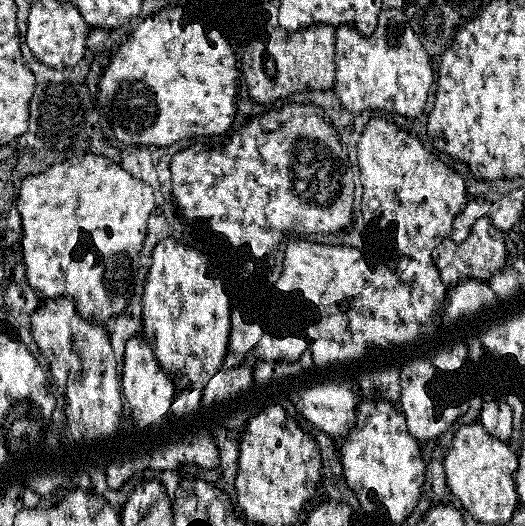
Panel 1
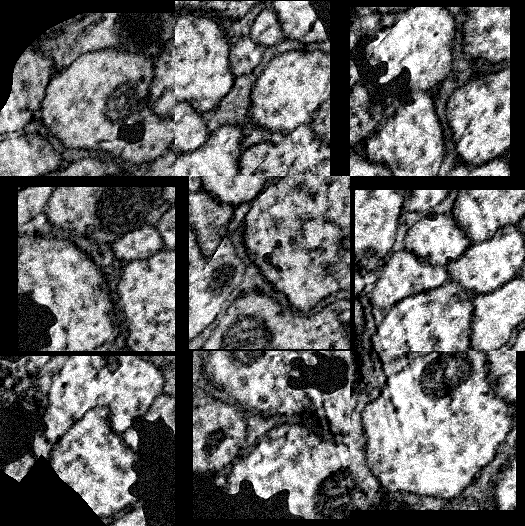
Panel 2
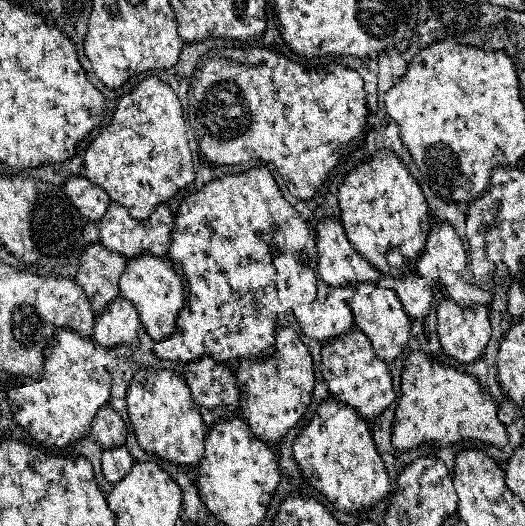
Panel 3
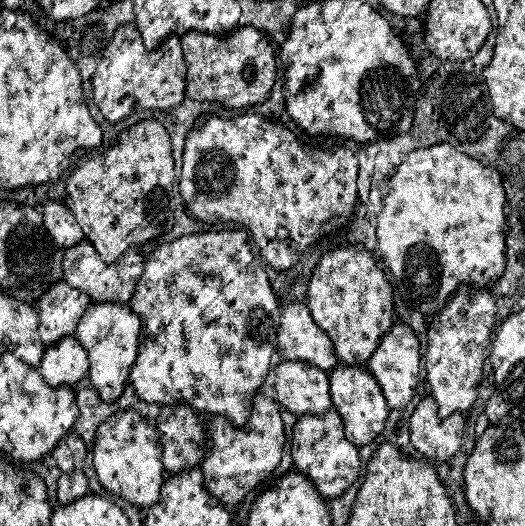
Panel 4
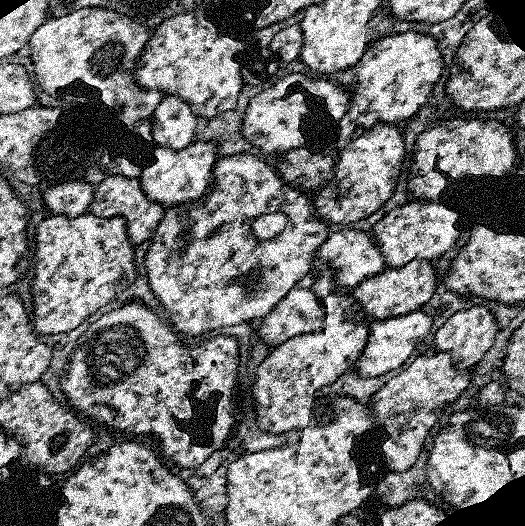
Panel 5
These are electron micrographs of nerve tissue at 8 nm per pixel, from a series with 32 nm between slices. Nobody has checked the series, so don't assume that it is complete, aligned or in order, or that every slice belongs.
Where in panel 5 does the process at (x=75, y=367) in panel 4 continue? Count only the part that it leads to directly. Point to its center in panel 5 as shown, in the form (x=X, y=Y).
(x=175, y=123)

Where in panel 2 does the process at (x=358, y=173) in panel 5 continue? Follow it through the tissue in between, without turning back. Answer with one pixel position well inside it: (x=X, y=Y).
(x=409, y=138)

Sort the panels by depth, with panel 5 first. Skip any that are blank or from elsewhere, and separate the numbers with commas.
5, 1, 3, 2, 4

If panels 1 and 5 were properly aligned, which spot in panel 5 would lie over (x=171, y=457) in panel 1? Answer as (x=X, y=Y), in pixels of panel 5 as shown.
(x=518, y=241)

